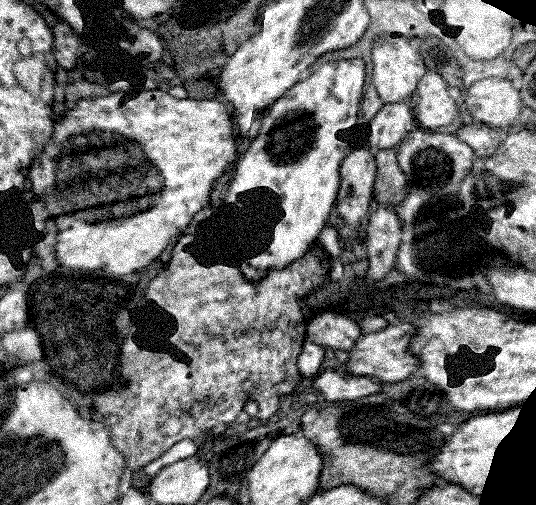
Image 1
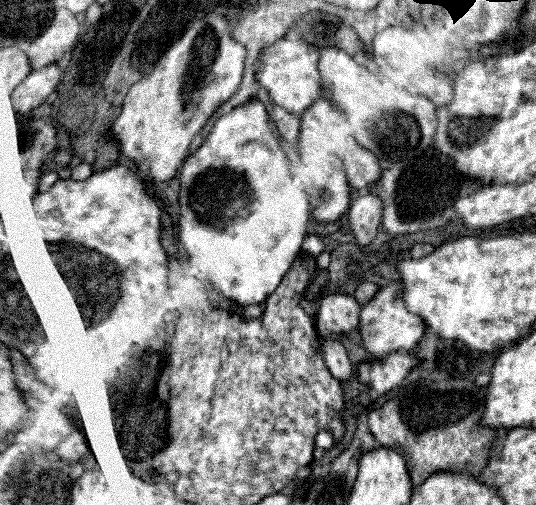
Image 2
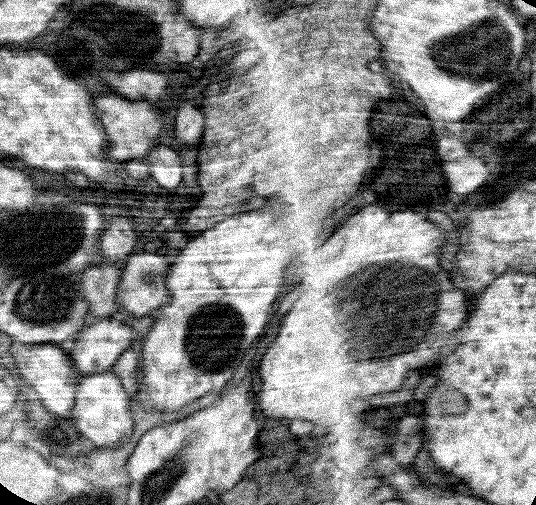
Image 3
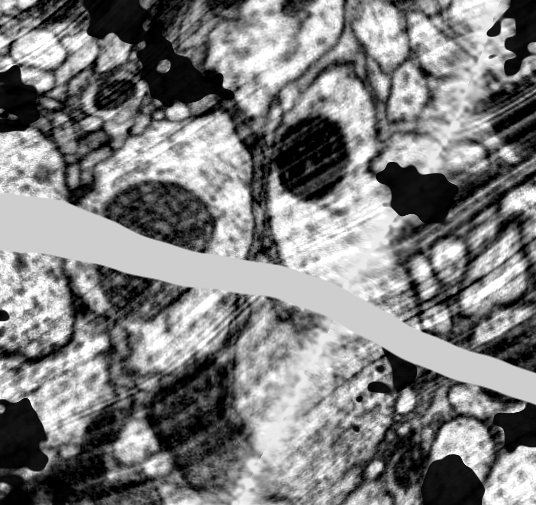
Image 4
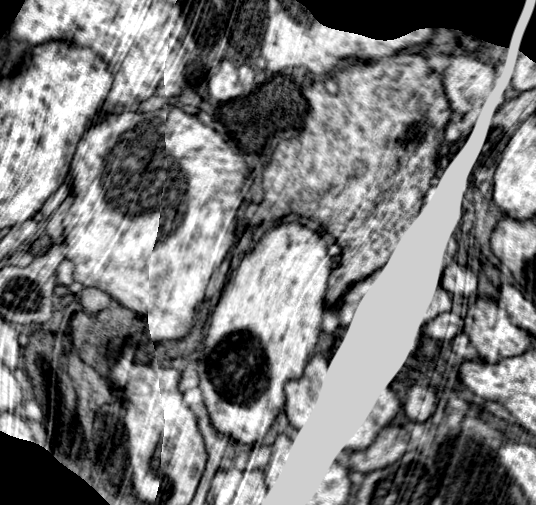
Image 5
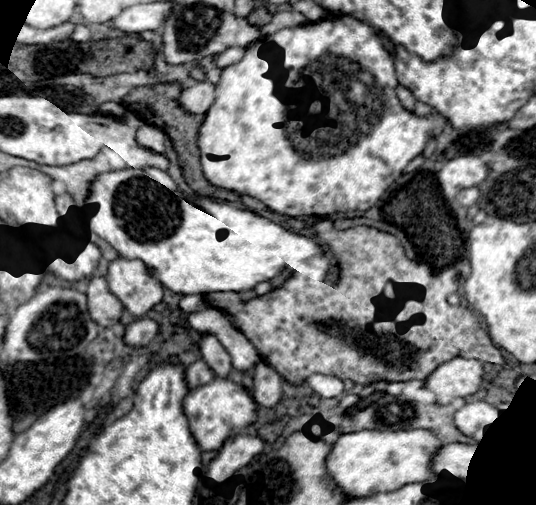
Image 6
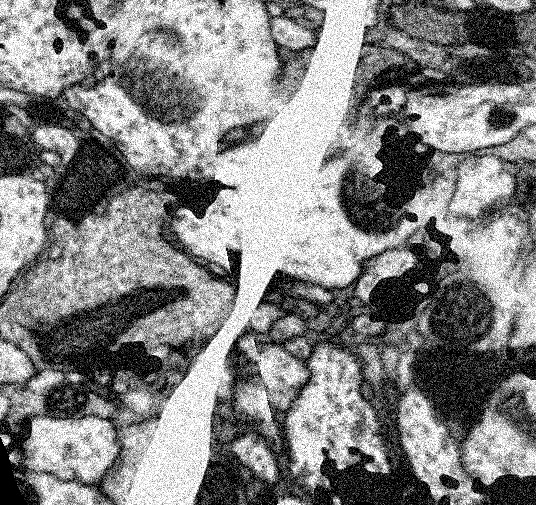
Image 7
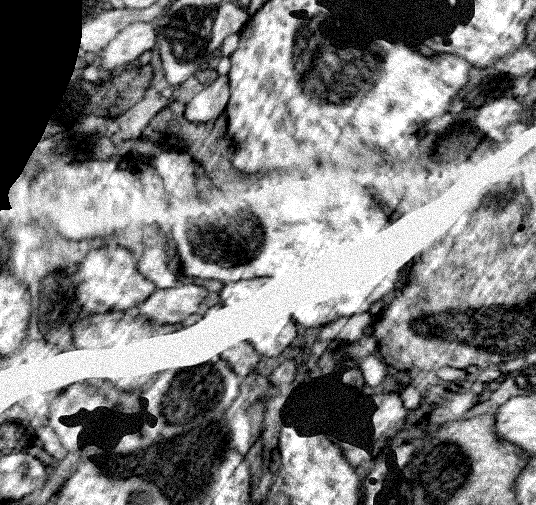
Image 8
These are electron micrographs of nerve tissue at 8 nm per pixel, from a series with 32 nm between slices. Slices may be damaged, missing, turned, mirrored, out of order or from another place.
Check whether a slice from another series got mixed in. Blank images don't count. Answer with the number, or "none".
none

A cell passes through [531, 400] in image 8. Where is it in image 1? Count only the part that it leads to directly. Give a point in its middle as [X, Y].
[288, 475]

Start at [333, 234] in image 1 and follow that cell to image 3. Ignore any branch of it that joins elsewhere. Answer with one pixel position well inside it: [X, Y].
[176, 238]

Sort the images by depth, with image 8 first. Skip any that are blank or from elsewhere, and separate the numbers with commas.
8, 7, 6, 5, 4, 3, 2, 1

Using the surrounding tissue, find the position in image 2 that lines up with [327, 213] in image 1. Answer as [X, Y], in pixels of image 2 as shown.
[305, 223]

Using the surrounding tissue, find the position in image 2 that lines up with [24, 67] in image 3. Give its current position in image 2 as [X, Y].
[494, 330]

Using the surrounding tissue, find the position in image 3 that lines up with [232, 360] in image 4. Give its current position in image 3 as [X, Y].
[361, 188]

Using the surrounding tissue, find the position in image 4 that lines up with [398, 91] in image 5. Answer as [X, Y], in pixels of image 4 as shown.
[315, 486]

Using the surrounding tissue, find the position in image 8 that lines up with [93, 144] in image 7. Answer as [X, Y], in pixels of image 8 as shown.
[459, 124]

